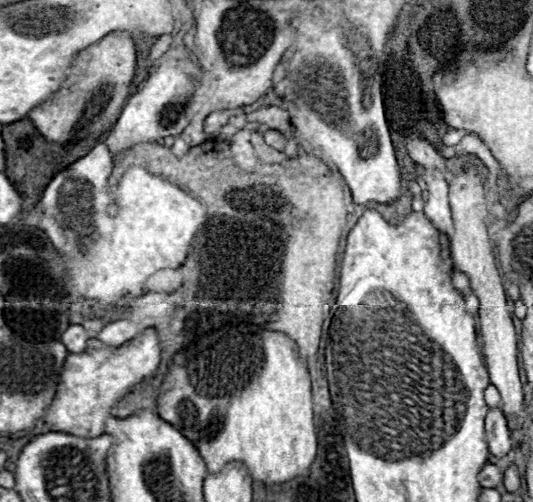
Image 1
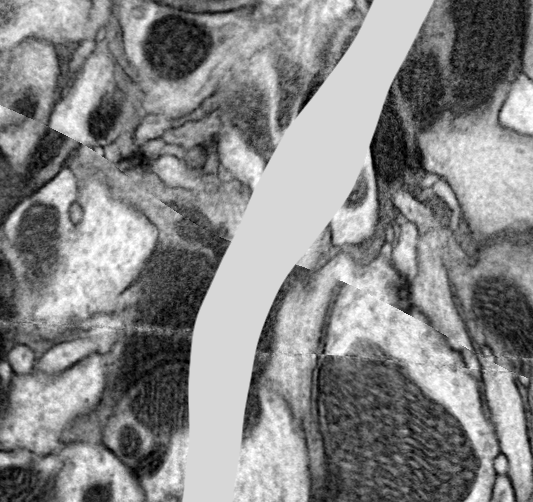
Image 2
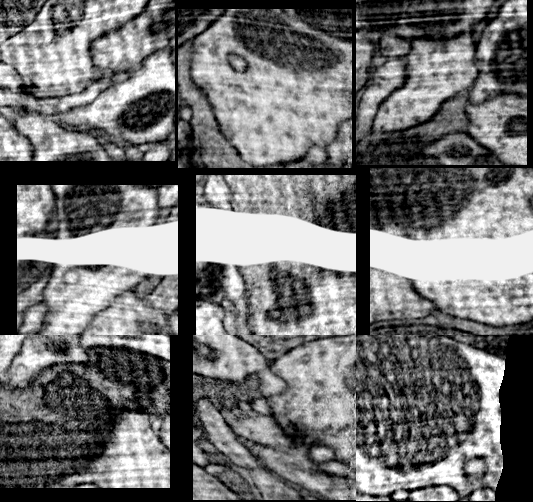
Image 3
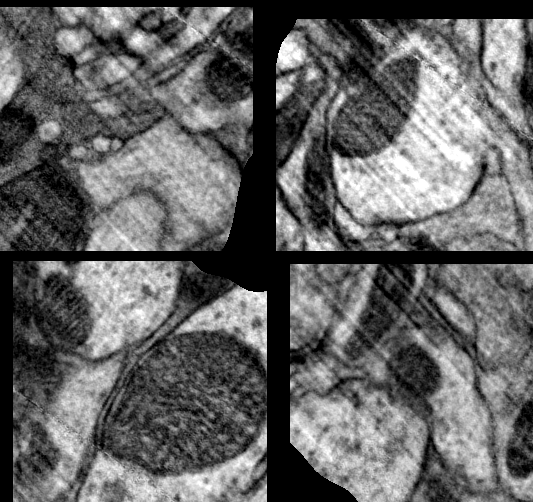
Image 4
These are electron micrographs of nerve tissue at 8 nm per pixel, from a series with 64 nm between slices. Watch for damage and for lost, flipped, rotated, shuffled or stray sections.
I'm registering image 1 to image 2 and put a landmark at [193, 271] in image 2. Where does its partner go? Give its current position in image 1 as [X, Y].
[252, 244]

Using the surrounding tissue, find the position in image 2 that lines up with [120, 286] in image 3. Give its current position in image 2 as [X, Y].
[221, 78]

